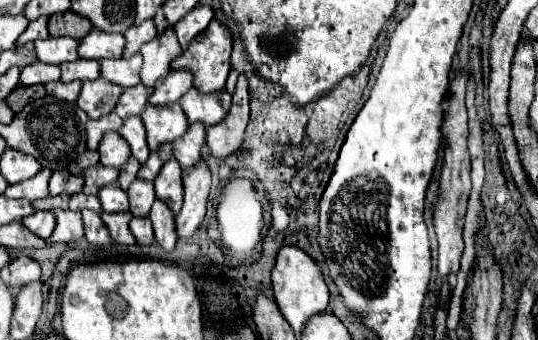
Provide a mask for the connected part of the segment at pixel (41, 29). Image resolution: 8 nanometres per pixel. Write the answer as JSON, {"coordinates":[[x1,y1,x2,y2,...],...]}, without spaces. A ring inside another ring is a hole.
{"coordinates":[[40,16,36,22,30,22,30,26,22,32,22,36,18,38,18,46,24,46,26,42,30,42,30,40,38,40,38,38,48,38,48,28,46,28,46,24,48,24,48,18,46,16]]}

